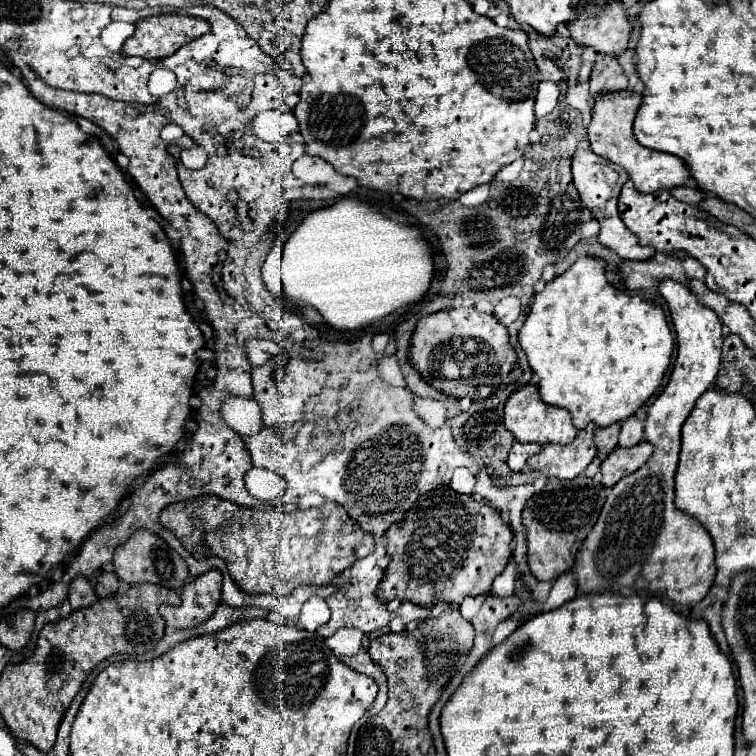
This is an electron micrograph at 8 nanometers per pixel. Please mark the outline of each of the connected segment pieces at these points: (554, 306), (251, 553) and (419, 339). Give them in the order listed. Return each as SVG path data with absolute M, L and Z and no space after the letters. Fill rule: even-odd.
M579 258L563 276L549 282L543 292L535 294L519 332L521 348L539 376L541 400L549 406L569 410L577 430L583 430L589 422L605 428L633 416L661 386L675 344L661 304L649 294L631 296L613 288L605 278L603 264L599 258Z
M199 496L167 506L161 512L161 524L171 530L195 558L223 558L233 582L247 594L289 596L297 586L329 586L333 578L349 568L355 560L373 552L371 534L363 532L355 520L347 518L347 512L335 502L325 502L321 508L299 510L293 514L277 514L263 508L243 508L217 496Z
M447 308L419 320L409 348L409 360L415 370L429 380L429 384L455 398L483 400L489 398L501 384L507 382L517 356L509 344L507 328L493 316L481 314L475 308ZM445 366L459 366L459 378L445 378Z

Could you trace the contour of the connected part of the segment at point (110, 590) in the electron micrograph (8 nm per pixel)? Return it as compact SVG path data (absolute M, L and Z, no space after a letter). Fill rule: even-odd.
M99 572L95 578L95 592L99 598L109 598L117 594L119 578L113 572Z

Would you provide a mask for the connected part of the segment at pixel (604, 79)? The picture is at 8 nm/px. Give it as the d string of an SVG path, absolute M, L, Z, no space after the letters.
M601 56L591 72L591 100L589 106L595 104L595 98L601 92L611 92L611 90L625 90L627 88L627 76L623 68L617 62L617 56Z

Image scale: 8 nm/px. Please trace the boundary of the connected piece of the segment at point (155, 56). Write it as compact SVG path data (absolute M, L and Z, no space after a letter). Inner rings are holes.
M161 14L161 16L143 18L143 20L137 22L135 34L123 44L123 54L125 56L141 56L145 60L161 60L161 58L167 58L169 54L177 52L181 46L193 42L195 38L199 38L207 32L209 32L209 22L195 18L195 16Z

